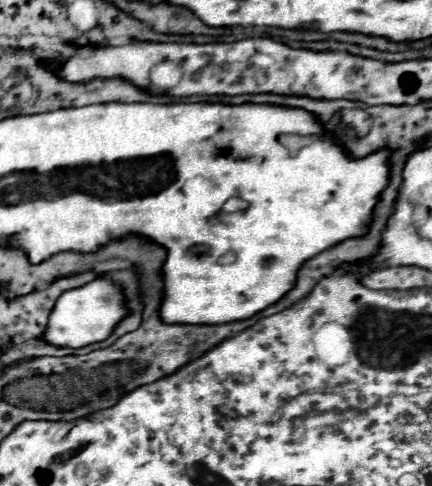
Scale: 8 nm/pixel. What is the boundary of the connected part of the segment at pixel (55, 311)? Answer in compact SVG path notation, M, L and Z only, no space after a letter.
M96 278L80 288L62 292L62 296L56 300L56 306L50 312L48 328L44 330L42 340L52 346L78 350L88 344L106 340L112 334L114 326L126 316L128 316L128 306L122 288L108 278Z

